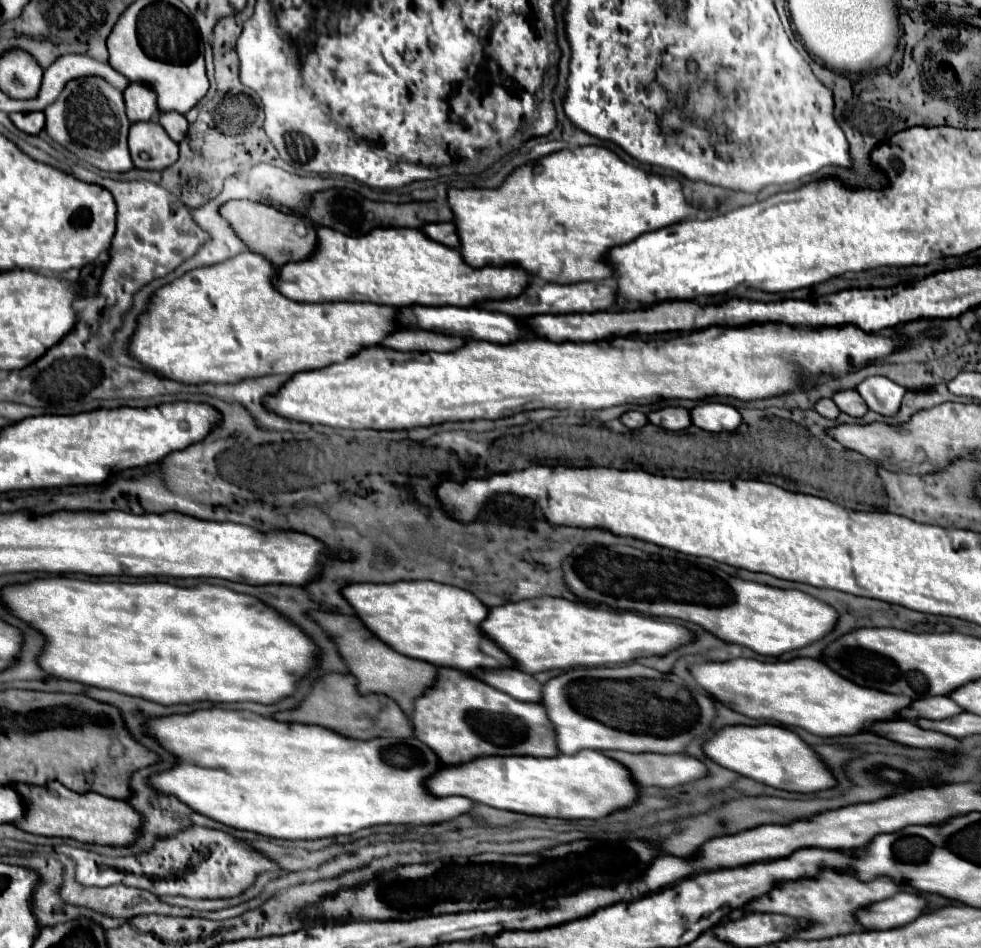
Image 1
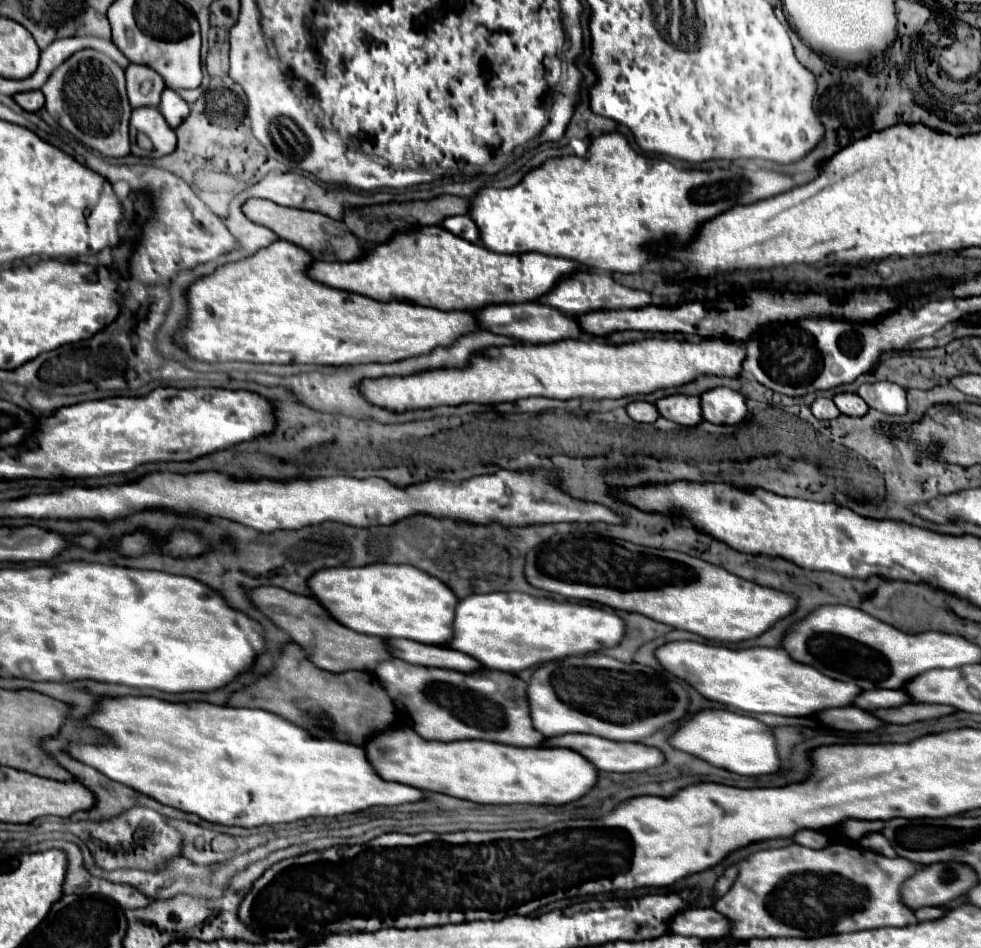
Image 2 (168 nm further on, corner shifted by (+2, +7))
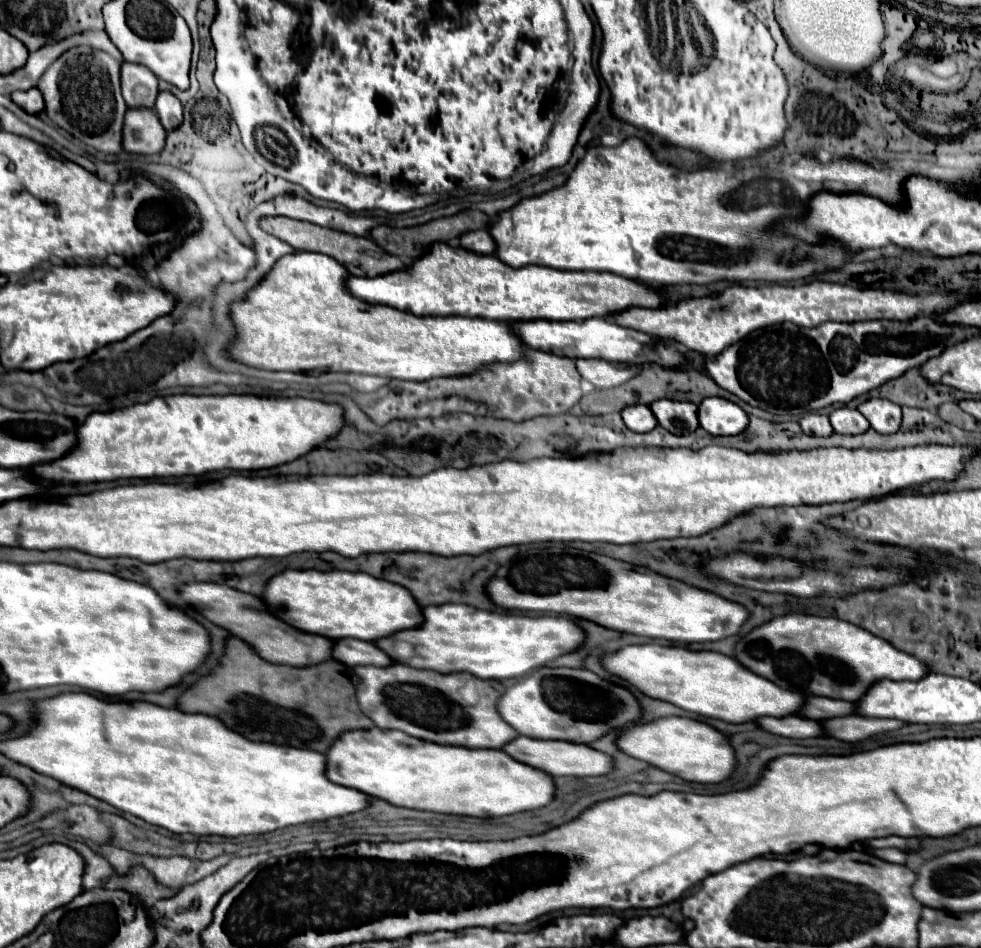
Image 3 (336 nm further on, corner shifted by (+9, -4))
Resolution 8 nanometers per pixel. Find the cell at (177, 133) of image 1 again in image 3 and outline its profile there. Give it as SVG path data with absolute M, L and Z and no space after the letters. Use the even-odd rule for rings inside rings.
M160 92L158 94L154 110L156 110L156 114L160 118L160 124L164 126L166 132L180 126L180 122L182 122L182 104L170 92Z

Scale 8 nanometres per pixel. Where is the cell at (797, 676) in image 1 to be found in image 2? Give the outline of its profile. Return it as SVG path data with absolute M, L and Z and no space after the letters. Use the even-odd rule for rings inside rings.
M671 641L655 651L659 665L675 677L687 681L695 691L711 701L731 705L747 713L773 713L785 717L811 717L817 711L843 707L825 703L851 703L861 691L845 681L831 681L817 669L791 661L783 649L747 647L727 649L697 641Z

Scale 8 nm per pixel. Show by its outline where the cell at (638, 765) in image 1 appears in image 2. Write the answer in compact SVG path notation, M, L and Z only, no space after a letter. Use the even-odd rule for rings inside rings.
M567 733L559 737L545 739L543 747L567 747L583 755L591 765L595 765L601 771L615 771L615 773L631 773L631 771L645 771L651 767L657 767L663 763L663 755L647 745L641 743L629 743L629 741L611 741L597 735L581 735L581 733Z

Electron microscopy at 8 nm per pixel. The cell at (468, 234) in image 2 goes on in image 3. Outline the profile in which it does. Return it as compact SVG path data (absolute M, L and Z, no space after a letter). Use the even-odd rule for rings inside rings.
M474 230L474 232L464 232L460 236L462 248L468 248L476 254L492 254L494 252L494 240L486 230Z

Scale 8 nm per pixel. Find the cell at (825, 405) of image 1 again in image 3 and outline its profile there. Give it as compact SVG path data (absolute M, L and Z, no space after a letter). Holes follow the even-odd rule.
M806 414L804 418L800 418L800 426L806 434L814 434L814 436L830 436L834 432L828 416L822 414Z

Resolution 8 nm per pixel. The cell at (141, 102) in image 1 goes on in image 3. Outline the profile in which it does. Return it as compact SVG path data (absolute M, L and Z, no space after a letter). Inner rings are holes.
M124 62L122 64L122 96L128 104L128 108L154 110L154 102L156 102L156 96L158 96L158 78L146 66ZM138 84L148 88L148 98L146 100L136 100L134 98L132 92Z

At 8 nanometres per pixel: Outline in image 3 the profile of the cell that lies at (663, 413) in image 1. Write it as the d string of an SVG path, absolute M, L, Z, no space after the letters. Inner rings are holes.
M658 400L650 406L658 424L676 436L688 436L698 428L698 406L692 402Z

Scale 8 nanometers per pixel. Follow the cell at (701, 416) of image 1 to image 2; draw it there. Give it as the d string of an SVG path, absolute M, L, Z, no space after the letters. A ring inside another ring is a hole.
M715 387L711 391L705 391L701 395L701 409L703 419L717 425L737 425L747 413L745 397L729 387Z

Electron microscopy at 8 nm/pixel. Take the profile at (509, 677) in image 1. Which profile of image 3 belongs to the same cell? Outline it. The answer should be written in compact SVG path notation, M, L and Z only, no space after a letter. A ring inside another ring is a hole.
M350 638L350 640L338 640L332 656L338 662L346 664L346 666L372 664L372 666L386 668L386 666L394 664L394 660L386 652L382 652L376 644L364 642L364 640L354 640L354 638Z

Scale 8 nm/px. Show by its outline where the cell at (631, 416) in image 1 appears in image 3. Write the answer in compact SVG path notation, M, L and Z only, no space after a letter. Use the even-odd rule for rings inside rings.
M628 406L622 410L624 424L634 432L650 432L656 428L656 418L648 406Z

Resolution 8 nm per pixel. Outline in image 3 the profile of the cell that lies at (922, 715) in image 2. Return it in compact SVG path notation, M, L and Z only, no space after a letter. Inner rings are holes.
M842 716L842 718L830 718L824 720L822 726L828 730L828 736L844 740L844 742L858 742L882 732L900 730L906 724L900 724L898 720L884 720L884 718L866 718L866 716Z

